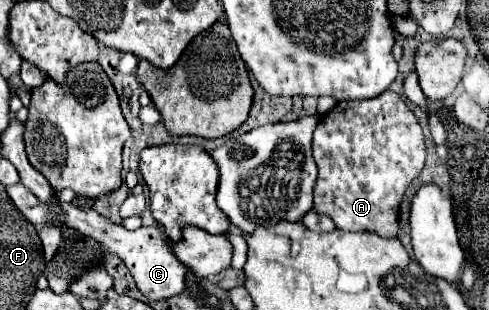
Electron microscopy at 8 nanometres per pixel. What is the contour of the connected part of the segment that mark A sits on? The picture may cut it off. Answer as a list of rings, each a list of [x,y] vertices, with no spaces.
[[[384,91],[382,95],[378,97],[372,97],[368,101],[338,101],[318,123],[316,131],[314,131],[314,143],[312,143],[312,149],[314,149],[314,159],[316,159],[316,165],[318,165],[318,181],[316,181],[316,189],[314,189],[314,209],[320,213],[320,215],[326,215],[334,221],[334,225],[342,231],[372,231],[380,237],[398,237],[400,233],[400,221],[398,221],[398,211],[400,211],[400,203],[404,199],[404,193],[410,185],[410,181],[414,181],[422,167],[424,167],[424,137],[422,137],[422,129],[418,125],[418,119],[414,117],[414,113],[410,111],[410,107],[404,103],[404,99],[400,99],[400,95],[396,95],[394,91]]]

